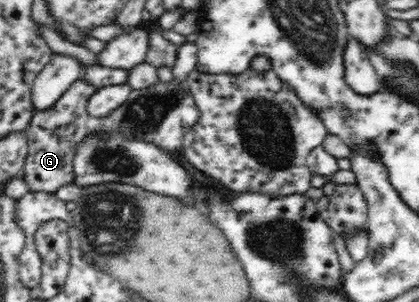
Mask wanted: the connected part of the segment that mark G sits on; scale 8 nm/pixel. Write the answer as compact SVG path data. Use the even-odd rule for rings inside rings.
M77 80L50 106L37 109L28 126L28 154L21 176L29 185L29 192L57 193L59 187L74 181L73 159L77 143L87 135L87 101L97 91L85 80Z

